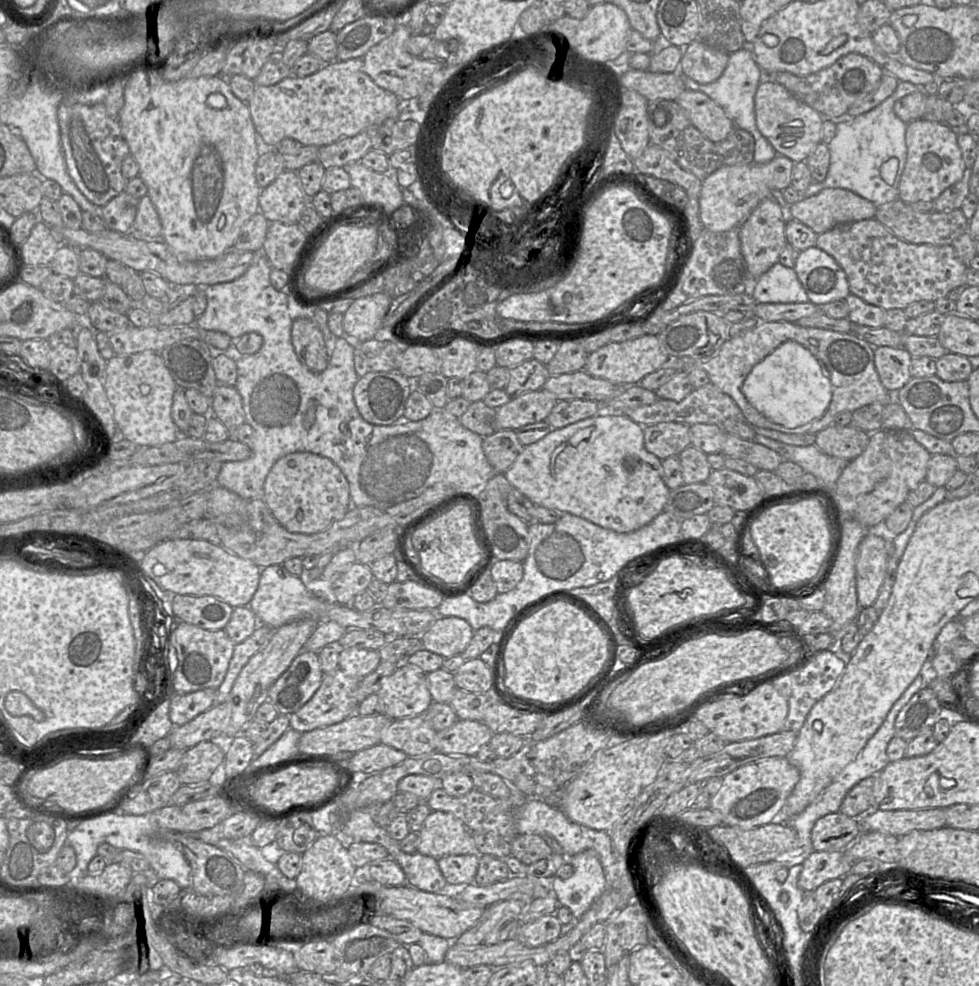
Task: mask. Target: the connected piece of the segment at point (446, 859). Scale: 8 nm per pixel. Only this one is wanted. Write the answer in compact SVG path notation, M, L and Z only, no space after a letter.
M477 853L444 856L437 860L440 871L450 885L473 883L478 865Z

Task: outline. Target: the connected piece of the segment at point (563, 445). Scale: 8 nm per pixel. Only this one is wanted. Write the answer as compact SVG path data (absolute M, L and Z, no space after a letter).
M606 410L565 427L553 428L540 440L524 446L504 475L535 505L568 512L619 533L632 532L650 523L664 511L670 493L663 480L662 460L644 446L643 426L621 412Z

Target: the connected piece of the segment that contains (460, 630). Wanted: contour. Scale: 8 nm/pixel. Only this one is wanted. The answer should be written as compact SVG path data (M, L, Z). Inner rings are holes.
M438 616L421 635L425 650L442 656L444 659L461 655L469 645L474 630L459 617Z

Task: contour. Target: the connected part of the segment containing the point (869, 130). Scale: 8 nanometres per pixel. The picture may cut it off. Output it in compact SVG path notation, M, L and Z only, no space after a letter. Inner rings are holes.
M900 81L897 86L897 89L891 96L886 98L882 103L880 103L873 109L869 110L868 112L860 114L858 116L849 116L848 113L846 113L843 116L840 116L839 118L825 118L825 119L832 119L837 123L836 135L831 140L831 142L828 144L829 151L830 151L829 170L828 170L826 178L821 182L813 181L810 184L810 186L803 192L803 196L809 197L809 196L815 195L825 188L844 188L844 189L848 189L848 190L851 190L851 191L857 193L858 195L862 196L863 198L866 198L867 200L873 202L873 204L875 204L876 206L880 206L884 203L891 202L891 201L898 199L899 198L899 183L900 183L900 179L901 179L902 173L905 168L905 164L906 164L906 160L907 160L907 153L908 153L908 149L907 149L907 145L906 145L906 130L907 130L908 123L904 122L896 115L896 113L894 111L894 104L897 100L903 98L906 95L909 95L909 94L917 92L917 91L923 91L923 87L924 87L924 85L916 85L909 81Z

